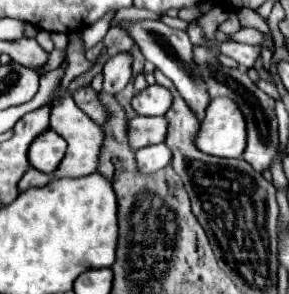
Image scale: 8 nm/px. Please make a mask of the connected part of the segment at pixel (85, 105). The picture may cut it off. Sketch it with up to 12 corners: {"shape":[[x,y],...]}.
{"shape":[[91,87],[75,91],[77,107],[97,125],[107,117]]}

